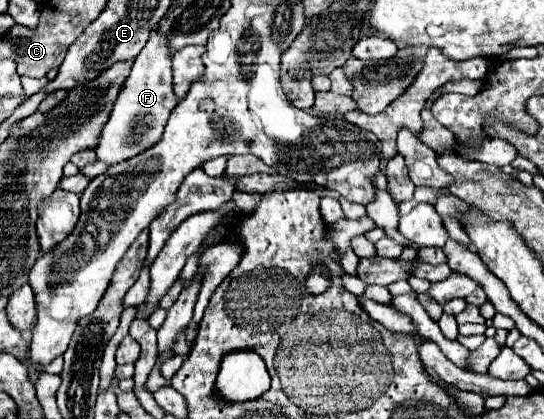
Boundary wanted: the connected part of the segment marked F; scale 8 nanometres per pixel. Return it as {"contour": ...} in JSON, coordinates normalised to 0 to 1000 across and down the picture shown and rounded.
{"contour":[[[281,72],[274,100],[259,119],[259,129],[248,138],[241,181],[233,186],[233,196],[211,243],[208,277],[193,296],[186,339],[175,358],[182,382],[208,396],[208,391],[219,391],[226,382],[252,372],[267,353],[289,344],[296,334],[303,291],[325,248],[329,248],[329,239],[318,220],[311,115],[303,110],[303,91],[296,91],[296,81],[289,81],[289,72]]]}

